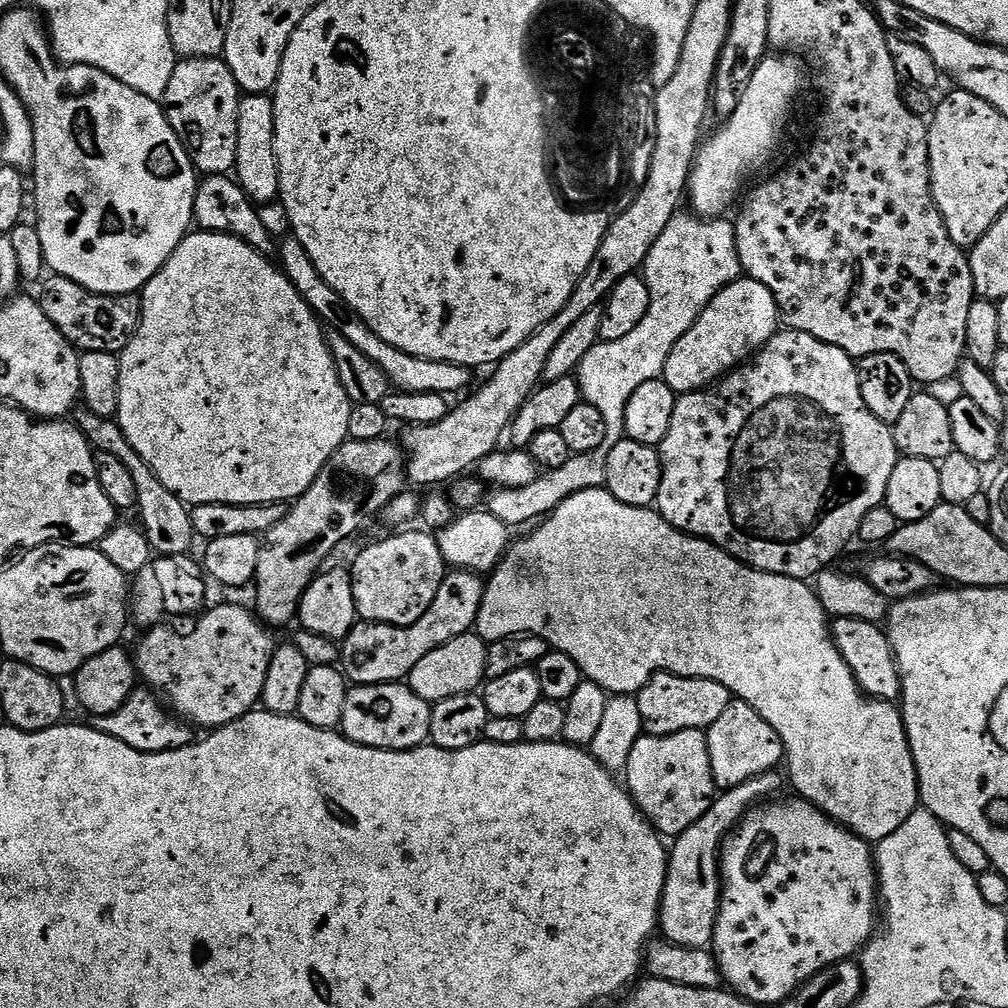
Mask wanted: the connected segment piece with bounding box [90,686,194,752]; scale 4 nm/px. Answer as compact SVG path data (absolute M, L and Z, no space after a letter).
M137 686L130 698L126 698L126 702L114 710L114 714L93 716L90 724L102 734L110 734L110 738L118 738L118 742L126 742L126 746L139 752L173 752L185 748L194 740L193 725L169 711L165 701L147 686Z

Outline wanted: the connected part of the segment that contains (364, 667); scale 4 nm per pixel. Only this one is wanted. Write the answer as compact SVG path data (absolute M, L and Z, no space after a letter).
M452 570L447 573L438 586L438 594L434 602L430 602L430 610L418 618L409 628L395 628L393 624L374 624L371 622L357 622L350 630L350 634L342 641L342 671L353 685L358 684L395 684L407 681L410 670L430 654L430 650L438 650L446 642L458 638L462 634L473 631L476 619L482 606L484 586L486 580L483 575L463 570Z

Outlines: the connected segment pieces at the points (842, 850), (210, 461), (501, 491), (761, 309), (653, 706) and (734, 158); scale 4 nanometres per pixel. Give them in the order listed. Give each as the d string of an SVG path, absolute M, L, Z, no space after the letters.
M780 799L761 803L745 812L743 820L736 825L734 831L724 841L723 848L720 849L720 879L722 881L720 909L710 945L727 987L737 992L742 998L750 1002L758 1002L762 1006L783 1005L784 999L798 991L810 978L814 978L814 974L843 960L853 959L864 951L878 928L878 877L873 845L860 836L854 835L848 828L841 826L837 820L831 820L825 812L815 808L809 800Z
M189 231L184 241L174 250L174 254L170 254L170 258L158 270L158 274L154 274L154 278L150 278L150 282L144 285L140 296L140 324L136 328L134 338L130 338L130 342L124 347L123 352L119 353L119 357L118 410L115 419L120 425L122 434L126 434L130 446L134 446L134 450L138 450L138 454L142 454L146 466L150 466L150 470L154 470L154 474L158 474L158 482L162 482L162 486L166 486L166 490L170 490L170 494L177 496L183 504L195 506L197 504L209 504L210 502L218 502L219 504L288 504L289 502L295 502L302 494L306 494L306 490L310 490L310 486L314 482L314 478L318 478L322 466L326 466L329 458L348 439L350 410L353 403L342 386L342 378L338 378L336 360L332 356L332 351L328 348L328 338L321 321L316 313L312 311L312 307L302 298L302 294L298 294L296 287L284 277L283 271L269 257L264 256L258 250L254 250L249 244L242 242L238 238L227 236L225 232Z
M596 454L586 456L573 455L572 461L566 466L562 466L553 472L545 471L536 477L530 486L520 486L518 488L496 488L495 491L487 497L486 511L494 514L498 522L506 522L509 530L516 530L523 524L531 525L545 516L551 516L566 498L578 494L582 490L604 487L604 466L601 457Z
M747 278L735 280L705 306L694 326L678 338L674 350L670 350L670 358L666 358L662 378L677 394L698 392L755 356L776 335L781 324L774 294L770 294L762 282Z
M657 672L636 696L638 710L642 713L644 732L650 736L669 736L682 730L706 730L726 711L733 700L730 690L718 682L699 680L689 676L674 676L671 672Z
M769 54L754 70L738 106L732 115L712 137L701 143L696 162L692 165L692 177L688 180L687 199L692 200L691 211L701 218L720 218L736 200L740 187L755 172L760 172L772 160L780 135L788 124L792 103L800 92L804 80L800 68L788 54Z

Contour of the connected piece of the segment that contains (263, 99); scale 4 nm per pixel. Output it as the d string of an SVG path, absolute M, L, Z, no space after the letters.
M245 95L241 99L238 110L238 154L234 178L257 206L274 204L280 199L280 171L274 138L274 106L271 95Z

